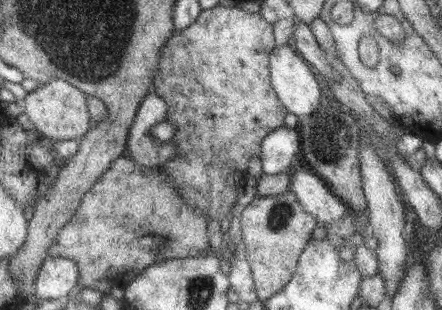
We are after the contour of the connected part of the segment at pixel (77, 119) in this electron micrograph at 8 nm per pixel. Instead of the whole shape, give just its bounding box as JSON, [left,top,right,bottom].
[20,79,90,141]

